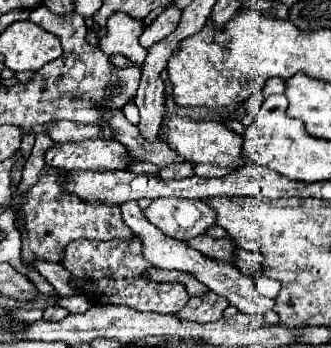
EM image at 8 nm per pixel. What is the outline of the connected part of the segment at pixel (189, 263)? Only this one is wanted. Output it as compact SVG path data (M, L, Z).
M125 202L125 204L121 204L121 212L123 212L123 222L131 230L137 230L137 236L143 240L143 256L145 256L145 260L149 264L159 266L159 268L167 268L167 270L185 270L185 272L191 272L209 290L213 290L215 294L227 298L231 306L237 306L239 312L263 316L267 310L273 308L273 300L269 300L269 298L265 298L265 296L261 296L257 292L257 286L255 286L253 278L245 276L235 266L225 266L225 262L213 262L213 258L205 258L199 250L193 250L185 242L179 242L175 238L169 238L167 234L161 234L161 230L157 230L157 226L153 226L143 216L143 210L137 206L137 202Z

